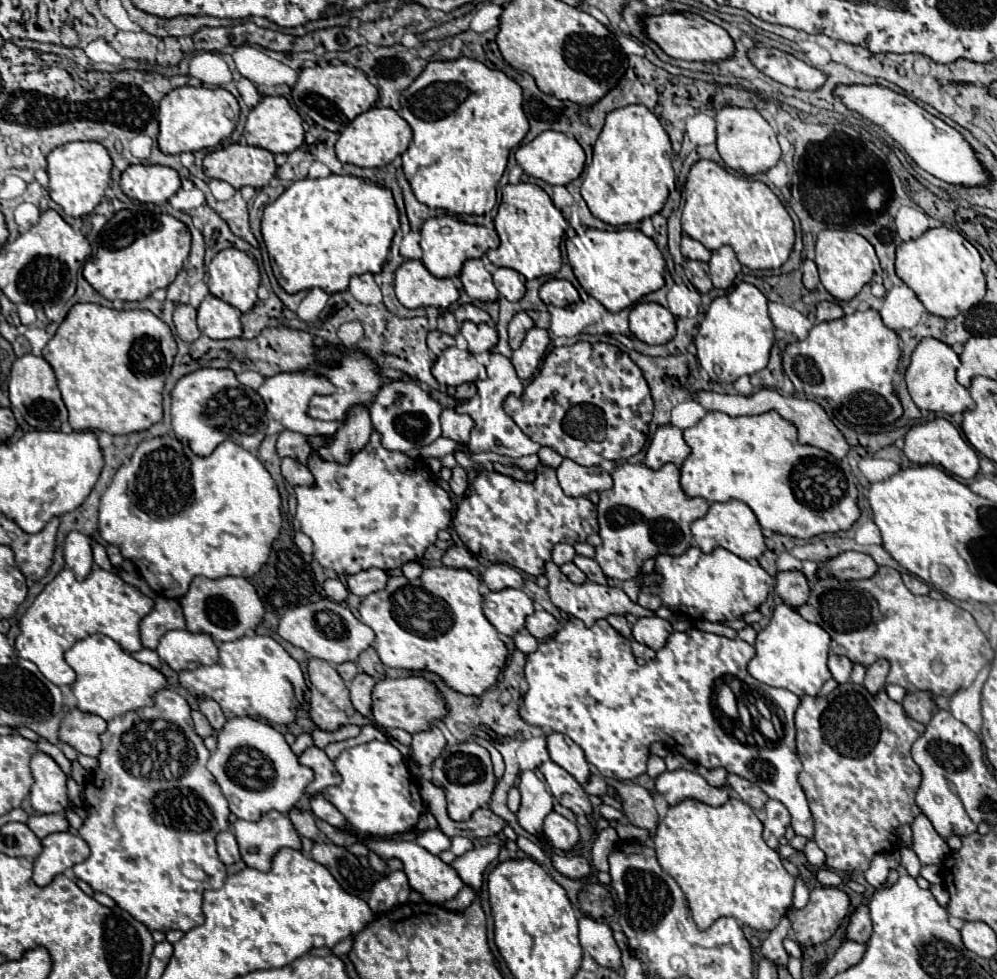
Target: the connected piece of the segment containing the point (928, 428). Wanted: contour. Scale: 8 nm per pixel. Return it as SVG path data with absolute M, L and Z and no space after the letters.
M935 419L935 421L915 425L913 429L909 429L909 433L905 435L903 453L907 455L907 459L911 463L933 465L933 467L939 467L939 469L951 473L953 477L961 477L961 479L973 479L979 471L979 457L977 457L975 449L957 433L957 429L947 419Z

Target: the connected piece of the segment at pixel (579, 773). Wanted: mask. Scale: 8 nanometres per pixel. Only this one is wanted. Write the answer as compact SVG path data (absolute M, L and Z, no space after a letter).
M549 733L547 735L547 749L551 759L563 767L567 773L571 773L581 785L589 783L589 763L581 751L579 745L575 745L567 735L561 733Z

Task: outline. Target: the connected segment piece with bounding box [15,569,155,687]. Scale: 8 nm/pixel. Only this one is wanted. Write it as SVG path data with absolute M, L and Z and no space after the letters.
M63 569L45 589L37 595L33 605L19 621L19 637L15 641L17 655L39 667L39 671L55 685L71 685L75 675L67 667L63 653L71 649L77 641L93 633L103 633L121 645L123 651L141 651L139 623L153 609L155 601L143 595L133 585L125 583L119 575L103 569L89 573L85 581L77 581L69 569Z

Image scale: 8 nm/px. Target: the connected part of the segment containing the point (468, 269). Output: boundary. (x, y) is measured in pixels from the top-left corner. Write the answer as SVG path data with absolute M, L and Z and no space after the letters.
M481 259L465 261L459 277L461 277L463 289L467 291L467 295L471 299L487 301L487 303L493 303L493 301L499 299L499 293L497 293L493 281L491 281L491 273L483 267Z

